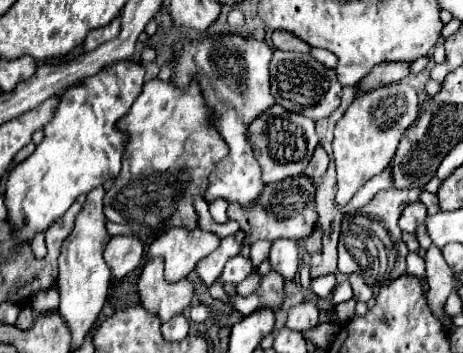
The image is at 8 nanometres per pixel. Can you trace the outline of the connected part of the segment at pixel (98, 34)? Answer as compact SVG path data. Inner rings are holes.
M120 18L112 20L112 22L110 22L108 26L104 26L104 28L92 30L92 32L86 36L86 40L84 40L84 52L92 52L92 50L98 48L100 44L116 38L118 32L120 32Z

